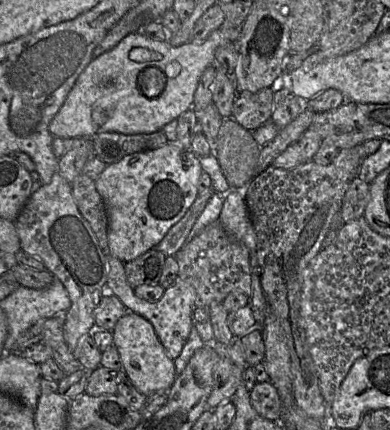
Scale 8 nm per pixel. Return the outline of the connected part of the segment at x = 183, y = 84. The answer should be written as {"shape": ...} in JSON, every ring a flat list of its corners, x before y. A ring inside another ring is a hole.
{"shape":[[225,24,213,31,200,44,187,42,180,46,172,46,168,41,155,41,143,32,135,32,123,38,118,45,100,55,88,64,78,76,67,95,62,107,49,124,49,131,59,138,91,138,103,132,117,132,126,135,149,134,162,130,163,127,193,108,194,94,205,69,215,64,215,52,218,47,227,43,236,43,240,28],[147,67,156,67,166,76,163,91,156,97,149,98,139,89,139,74]]}

